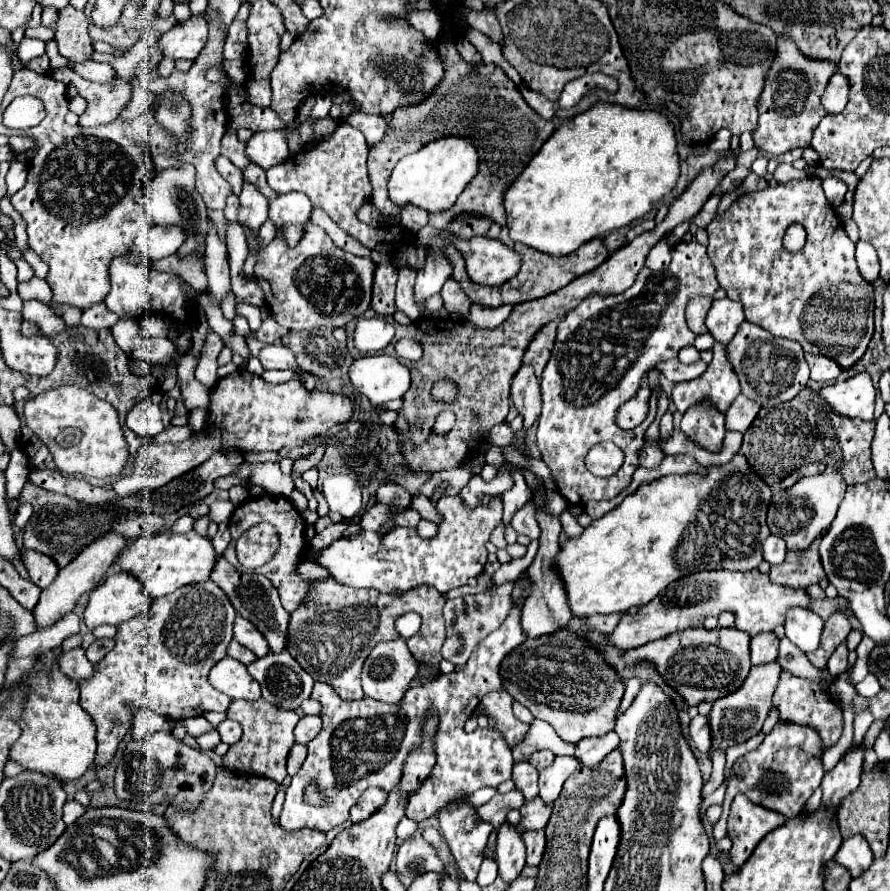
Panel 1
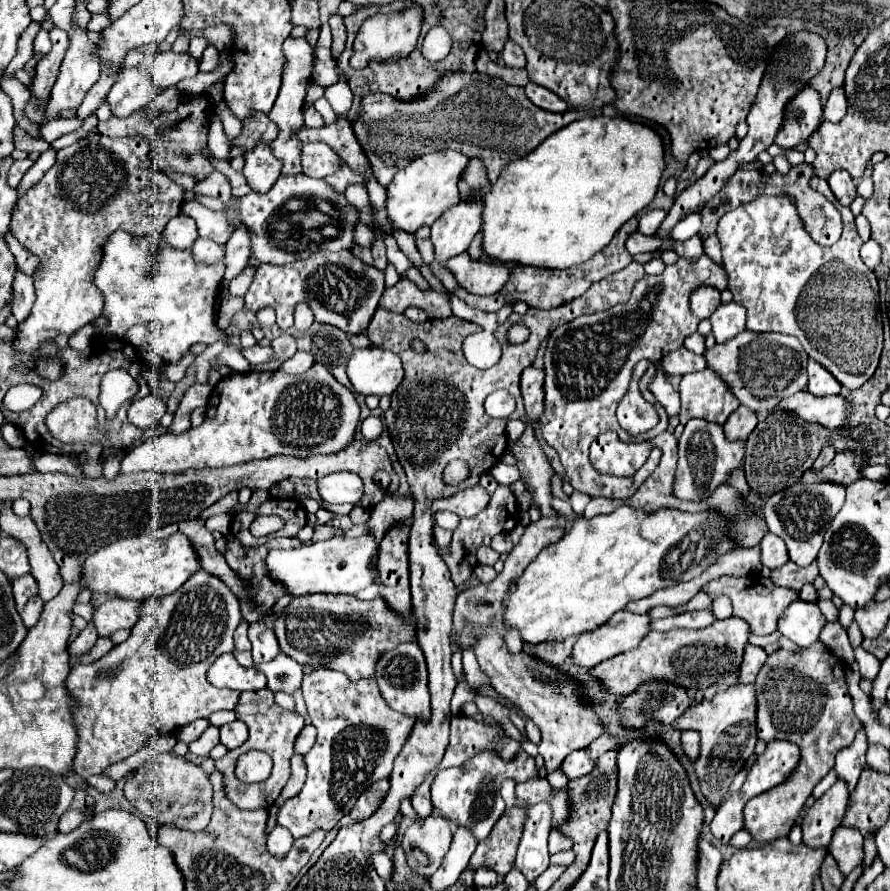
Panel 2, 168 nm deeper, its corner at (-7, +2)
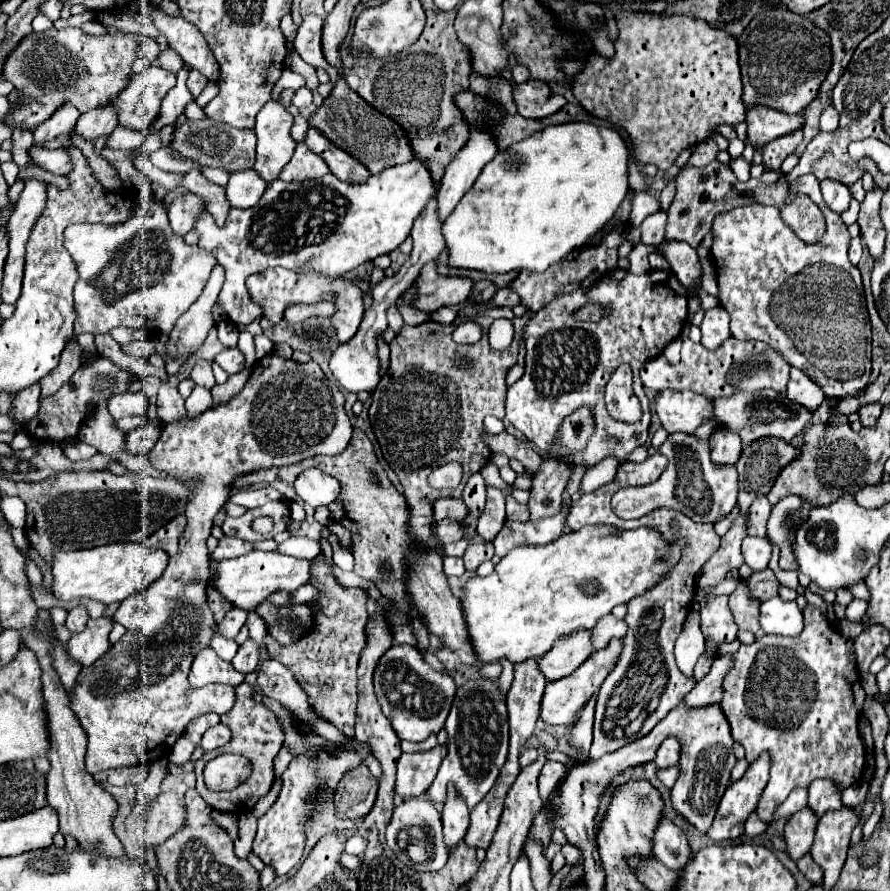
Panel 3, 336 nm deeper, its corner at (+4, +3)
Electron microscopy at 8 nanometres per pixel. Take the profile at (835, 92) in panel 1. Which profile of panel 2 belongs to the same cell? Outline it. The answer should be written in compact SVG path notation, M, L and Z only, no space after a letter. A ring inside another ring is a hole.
M836 87L832 89L826 105L824 105L824 119L826 121L840 121L846 113L846 95L844 95L844 89L842 87Z

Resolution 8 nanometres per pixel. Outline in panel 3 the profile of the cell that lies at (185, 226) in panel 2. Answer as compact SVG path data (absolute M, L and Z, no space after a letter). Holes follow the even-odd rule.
M193 192L185 196L177 196L169 206L169 222L173 232L177 232L179 236L185 236L189 230L193 230L193 226L197 224L205 208L207 204L203 202L203 198Z

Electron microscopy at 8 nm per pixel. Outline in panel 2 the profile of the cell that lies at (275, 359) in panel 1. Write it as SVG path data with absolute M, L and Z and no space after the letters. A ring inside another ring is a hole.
M254 345L252 349L242 349L242 355L244 355L252 365L260 365L260 363L270 363L270 361L274 361L274 351L272 351L272 347Z

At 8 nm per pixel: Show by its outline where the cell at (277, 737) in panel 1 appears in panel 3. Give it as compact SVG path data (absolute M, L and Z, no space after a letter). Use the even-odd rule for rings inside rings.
M241 684L235 688L237 692L237 700L235 700L235 706L225 712L221 716L221 724L225 724L229 730L231 730L231 742L225 744L223 748L219 750L213 750L213 752L205 752L201 760L195 762L195 774L197 774L197 792L203 796L203 800L213 806L215 810L219 812L227 812L227 814L243 814L243 812L251 812L251 808L257 804L257 800L261 796L265 796L273 784L273 758L277 756L277 752L281 750L281 744L283 744L283 730L279 728L279 722L277 718L269 712L269 708L265 708L263 704L255 702L253 700L253 688L249 684ZM221 752L233 752L233 754L239 754L239 756L245 756L249 762L251 762L251 774L249 778L239 784L237 788L233 790L227 790L227 792L213 792L205 786L203 782L203 766L215 758L217 754Z

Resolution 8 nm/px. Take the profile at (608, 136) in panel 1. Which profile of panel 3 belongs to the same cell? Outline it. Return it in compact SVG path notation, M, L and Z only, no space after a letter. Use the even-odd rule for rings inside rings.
M559 124L549 126L531 138L513 144L487 162L473 188L461 198L455 210L443 220L441 234L449 250L449 268L469 268L487 274L505 274L511 270L543 272L571 250L583 246L589 236L597 234L621 206L627 182L629 150L623 138L595 124Z

